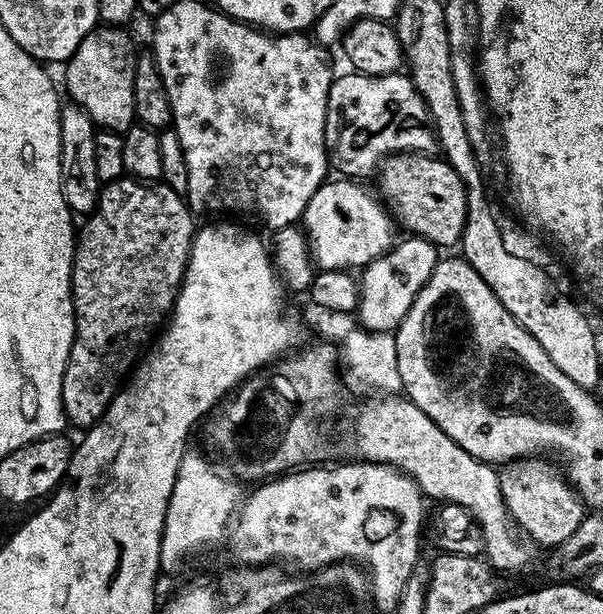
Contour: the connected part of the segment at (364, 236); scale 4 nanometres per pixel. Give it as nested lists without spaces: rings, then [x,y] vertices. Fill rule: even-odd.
[[[349,177],[333,178],[321,183],[319,189],[315,189],[315,197],[311,197],[303,216],[303,235],[308,242],[312,262],[322,271],[344,271],[354,269],[353,267],[364,269],[371,260],[379,258],[394,246],[395,220],[386,211],[385,204],[380,198],[374,192],[372,195],[367,188],[360,187],[357,184],[360,182]]]

